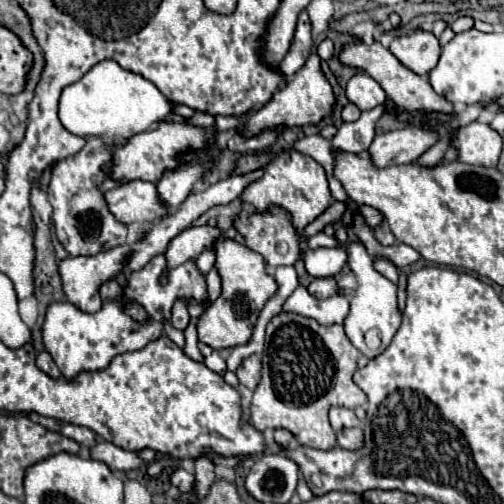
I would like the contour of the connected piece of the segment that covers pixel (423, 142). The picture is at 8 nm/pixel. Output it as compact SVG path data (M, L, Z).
M405 126L401 130L377 134L373 144L369 146L369 154L379 168L407 164L415 162L423 152L427 152L435 142L439 142L439 138L441 136L437 128Z

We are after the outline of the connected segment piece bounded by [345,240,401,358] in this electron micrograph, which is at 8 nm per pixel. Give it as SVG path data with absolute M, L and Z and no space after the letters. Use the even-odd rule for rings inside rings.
M361 240L349 242L347 244L347 266L351 268L351 272L357 278L357 292L355 298L351 300L351 310L349 316L345 318L345 332L349 336L349 340L353 342L353 346L365 354L367 358L375 358L377 354L381 354L393 340L399 324L401 324L401 312L397 308L397 286L393 282L389 282L385 276L381 276L375 268L373 268L373 258L369 256L369 252L365 250ZM369 330L377 330L379 338L381 338L381 346L377 350L371 350L365 344L365 334Z

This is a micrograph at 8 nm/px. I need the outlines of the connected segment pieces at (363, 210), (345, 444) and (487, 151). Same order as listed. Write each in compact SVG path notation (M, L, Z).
M359 206L359 214L365 218L365 224L369 226L369 228L377 228L377 226L381 226L383 224L383 216L381 216L381 212L379 210L375 210L373 206Z
M345 428L345 432L337 434L337 442L341 448L359 450L363 446L363 430L361 428Z
M471 122L469 126L457 130L453 146L459 150L459 160L465 164L497 166L503 140L497 130L489 128L489 124Z

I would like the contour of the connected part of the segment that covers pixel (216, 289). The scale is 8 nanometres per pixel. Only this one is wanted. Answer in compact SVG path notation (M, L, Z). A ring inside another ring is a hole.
M213 268L207 274L207 292L209 292L209 300L217 300L221 296L221 278L217 276L217 268Z

